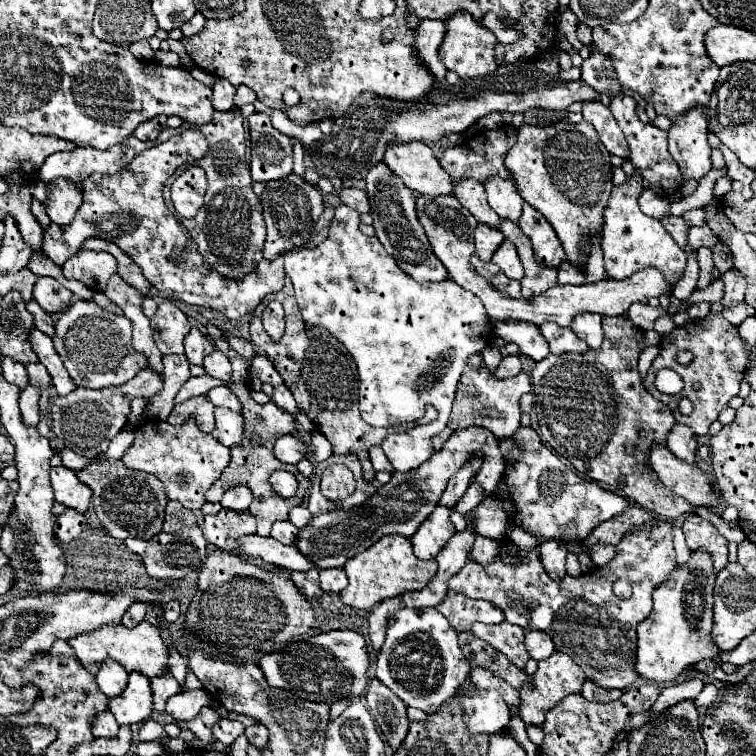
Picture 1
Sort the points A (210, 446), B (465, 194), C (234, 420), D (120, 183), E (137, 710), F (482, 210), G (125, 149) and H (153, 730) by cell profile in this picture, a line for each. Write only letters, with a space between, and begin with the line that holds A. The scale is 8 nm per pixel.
A
B F
C
D
E
G
H

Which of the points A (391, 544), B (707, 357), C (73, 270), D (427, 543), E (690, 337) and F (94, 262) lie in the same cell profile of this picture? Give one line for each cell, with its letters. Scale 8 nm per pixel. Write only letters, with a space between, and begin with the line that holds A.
A
B E
C F
D

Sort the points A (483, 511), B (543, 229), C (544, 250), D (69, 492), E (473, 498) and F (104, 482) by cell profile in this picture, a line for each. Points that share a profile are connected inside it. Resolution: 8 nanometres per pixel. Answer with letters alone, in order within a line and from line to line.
A
B C
D
E
F

